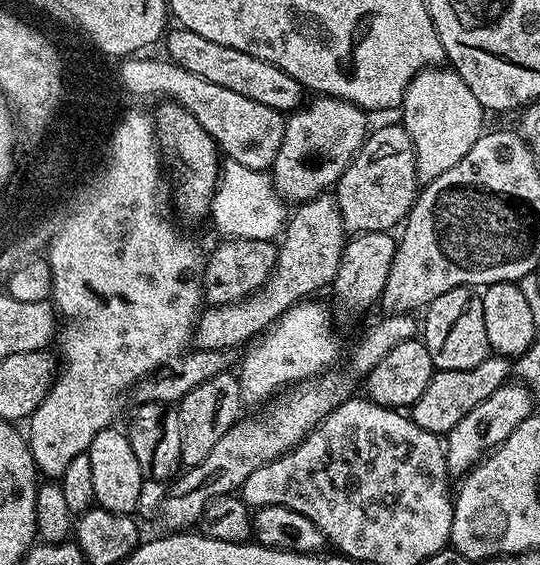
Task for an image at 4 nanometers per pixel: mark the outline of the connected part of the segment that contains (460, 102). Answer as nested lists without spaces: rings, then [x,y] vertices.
[[[448,67],[423,69],[406,88],[400,123],[413,143],[419,182],[434,181],[456,165],[484,132],[486,111],[458,73]]]

